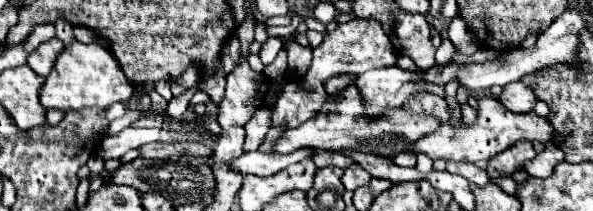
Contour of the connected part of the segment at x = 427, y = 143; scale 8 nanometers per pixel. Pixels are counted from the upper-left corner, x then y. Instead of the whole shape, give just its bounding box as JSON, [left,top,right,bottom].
[402,93,552,163]

